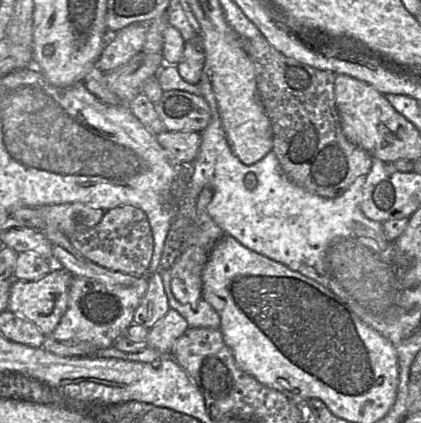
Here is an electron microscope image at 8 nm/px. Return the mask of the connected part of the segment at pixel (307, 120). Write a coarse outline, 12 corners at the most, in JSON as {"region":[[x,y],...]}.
{"region":[[244,40],[285,175],[340,197],[373,158],[345,137],[335,77]]}

